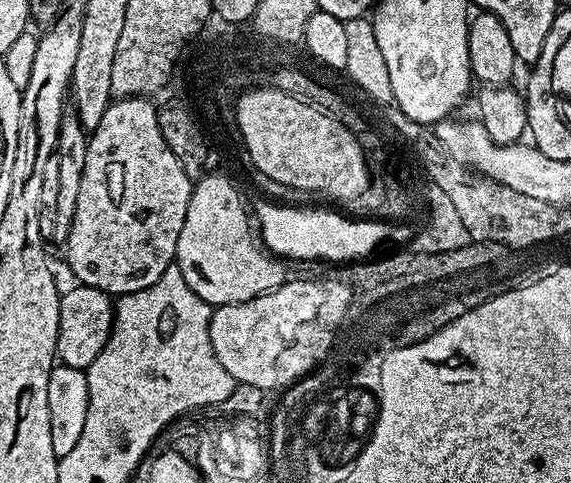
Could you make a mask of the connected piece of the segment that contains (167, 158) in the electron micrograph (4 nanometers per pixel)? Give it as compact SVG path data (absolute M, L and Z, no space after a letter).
M128 96L115 99L104 110L104 118L100 118L100 126L96 126L94 132L89 133L90 145L88 146L88 158L84 158L84 178L80 178L80 195L76 198L76 214L72 218L72 230L68 234L64 245L66 251L66 264L70 272L75 276L78 284L87 284L101 292L108 292L115 297L126 295L127 292L139 292L148 286L152 286L175 263L180 242L180 230L184 230L184 218L188 214L188 202L192 191L192 177L180 166L176 154L168 150L168 142L164 142L164 134L160 134L158 125L158 108L150 105L149 99L140 96Z

